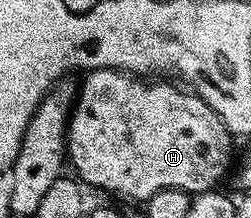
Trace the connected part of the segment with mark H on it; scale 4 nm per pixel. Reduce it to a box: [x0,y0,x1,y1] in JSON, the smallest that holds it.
[66,68,233,202]

